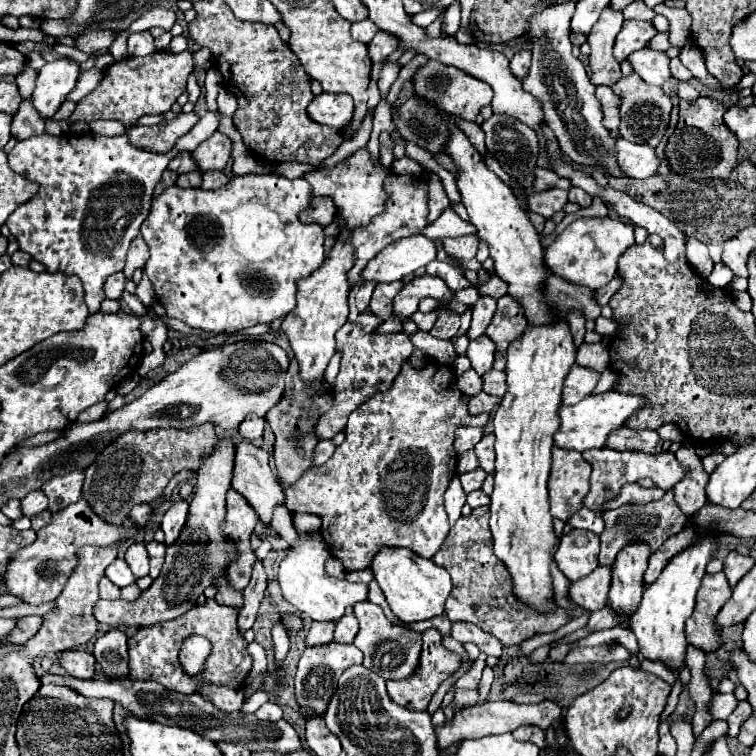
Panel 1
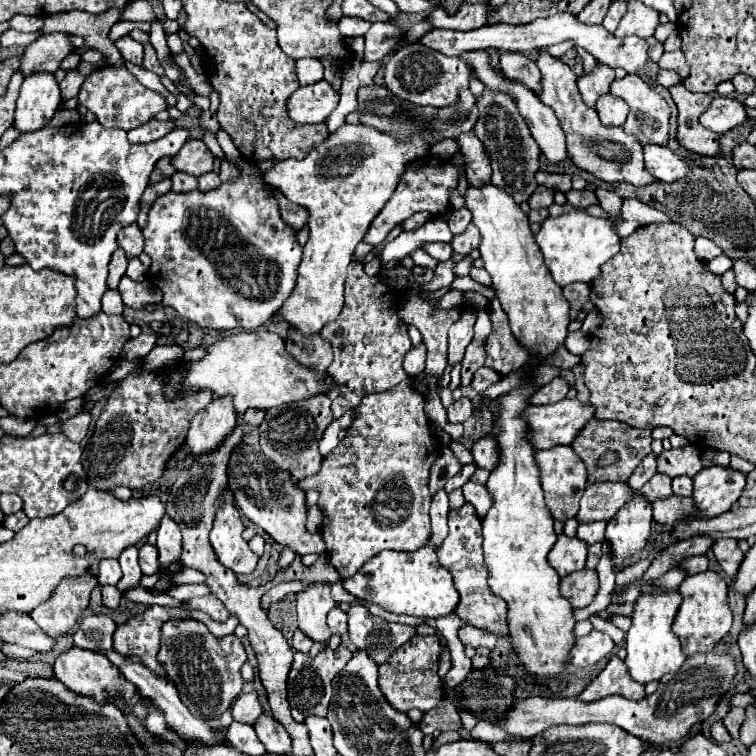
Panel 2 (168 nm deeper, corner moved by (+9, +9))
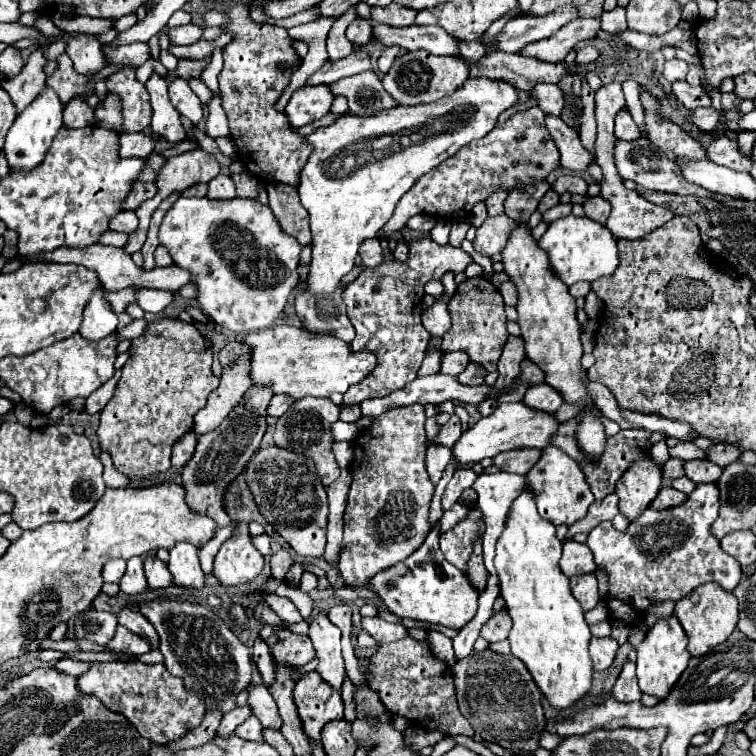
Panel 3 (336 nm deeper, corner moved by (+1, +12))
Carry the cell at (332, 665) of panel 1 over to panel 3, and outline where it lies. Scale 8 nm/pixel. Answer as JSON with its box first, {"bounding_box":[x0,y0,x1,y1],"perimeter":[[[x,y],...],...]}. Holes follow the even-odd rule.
{"bounding_box":[294,672,344,742],"perimeter":[[[314,672],[296,682],[294,704],[306,736],[316,742],[320,742],[320,732],[328,722],[344,718],[340,692],[328,688],[328,684],[324,684]]]}

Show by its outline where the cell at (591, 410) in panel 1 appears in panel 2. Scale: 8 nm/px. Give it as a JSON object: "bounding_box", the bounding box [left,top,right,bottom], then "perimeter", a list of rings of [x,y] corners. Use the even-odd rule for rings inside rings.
{"bounding_box":[524,399,594,449],"perimeter":[[[562,399],[552,405],[532,405],[524,417],[530,423],[532,443],[536,449],[556,445],[572,445],[582,427],[594,417],[592,405],[582,405],[578,399]]]}

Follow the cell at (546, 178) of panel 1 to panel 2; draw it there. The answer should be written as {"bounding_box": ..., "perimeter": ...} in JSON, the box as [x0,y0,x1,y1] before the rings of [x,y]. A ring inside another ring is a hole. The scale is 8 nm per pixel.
{"bounding_box":[536,171,572,193],"perimeter":[[[538,171],[536,173],[536,181],[544,187],[552,187],[554,191],[562,191],[562,193],[568,193],[572,189],[572,181],[570,181],[570,175],[564,173],[544,173],[544,171]]]}

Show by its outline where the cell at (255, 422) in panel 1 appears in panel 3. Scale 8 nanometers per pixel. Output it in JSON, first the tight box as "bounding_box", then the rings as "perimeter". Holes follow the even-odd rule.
{"bounding_box":[268,394,296,418],"perimeter":[[[278,394],[278,396],[274,396],[274,400],[272,400],[270,406],[268,406],[268,414],[280,418],[280,416],[284,416],[284,414],[288,412],[288,408],[290,408],[294,402],[296,402],[296,400],[290,398],[290,396],[286,396],[286,394]]]}

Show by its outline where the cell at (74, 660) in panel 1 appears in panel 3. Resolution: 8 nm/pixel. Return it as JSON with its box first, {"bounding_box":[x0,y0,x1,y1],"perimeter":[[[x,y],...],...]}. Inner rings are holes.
{"bounding_box":[78,660,206,744],"perimeter":[[[140,660],[128,664],[94,662],[92,668],[78,678],[78,688],[86,694],[96,696],[106,708],[126,716],[136,726],[136,730],[154,744],[180,740],[184,734],[194,730],[206,714],[206,708],[198,694],[188,690],[184,686],[184,680],[170,676],[164,664],[144,664]]]}

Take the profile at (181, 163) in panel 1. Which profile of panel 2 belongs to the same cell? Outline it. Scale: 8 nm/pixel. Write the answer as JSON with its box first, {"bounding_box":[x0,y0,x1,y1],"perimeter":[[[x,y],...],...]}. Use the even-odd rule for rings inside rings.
{"bounding_box":[152,157,176,183],"perimeter":[[[164,157],[164,159],[160,159],[160,163],[156,163],[156,171],[152,171],[152,183],[154,181],[160,181],[162,177],[170,177],[174,171],[176,171],[176,167],[172,167],[172,157]]]}

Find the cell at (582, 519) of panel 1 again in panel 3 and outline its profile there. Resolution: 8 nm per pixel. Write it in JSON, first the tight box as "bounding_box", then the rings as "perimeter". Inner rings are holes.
{"bounding_box":[586,484,742,626],"perimeter":[[[696,484],[694,492],[690,492],[680,506],[666,508],[666,510],[646,508],[636,520],[632,520],[628,524],[628,528],[624,532],[618,532],[612,526],[612,522],[598,524],[590,532],[586,544],[594,554],[596,566],[600,570],[604,570],[608,576],[608,600],[620,600],[622,604],[626,604],[630,608],[630,610],[610,612],[608,614],[610,620],[620,620],[620,622],[632,626],[642,618],[642,614],[646,612],[648,606],[652,606],[656,602],[664,602],[664,600],[678,602],[684,596],[688,596],[692,590],[696,590],[698,586],[708,584],[708,582],[716,582],[726,592],[732,592],[738,586],[738,582],[742,578],[740,564],[720,548],[718,540],[710,532],[710,526],[718,518],[718,508],[720,508],[720,496],[716,492],[716,484]]]}

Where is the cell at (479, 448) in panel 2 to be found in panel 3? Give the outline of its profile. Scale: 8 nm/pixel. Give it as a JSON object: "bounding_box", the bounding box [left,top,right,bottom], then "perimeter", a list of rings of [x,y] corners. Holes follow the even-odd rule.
{"bounding_box":[494,448,542,474],"perimeter":[[[522,448],[522,450],[508,450],[494,456],[494,466],[498,466],[504,472],[514,474],[528,474],[528,470],[540,460],[542,450],[538,448]]]}

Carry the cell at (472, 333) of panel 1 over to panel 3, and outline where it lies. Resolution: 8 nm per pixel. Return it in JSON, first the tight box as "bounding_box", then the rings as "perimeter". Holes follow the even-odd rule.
{"bounding_box":[440,352,468,376],"perimeter":[[[446,352],[442,354],[442,360],[440,360],[440,374],[446,374],[446,376],[458,376],[466,364],[468,364],[468,354],[466,352]]]}

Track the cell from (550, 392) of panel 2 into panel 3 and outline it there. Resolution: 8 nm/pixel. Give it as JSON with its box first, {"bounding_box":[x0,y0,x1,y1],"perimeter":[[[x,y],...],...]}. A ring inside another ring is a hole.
{"bounding_box":[522,384,562,412],"perimeter":[[[538,384],[538,386],[532,386],[528,388],[528,392],[524,394],[524,400],[522,400],[528,408],[534,408],[534,410],[540,410],[540,412],[556,412],[560,406],[562,406],[562,396],[560,392],[556,392],[552,386],[548,384]]]}

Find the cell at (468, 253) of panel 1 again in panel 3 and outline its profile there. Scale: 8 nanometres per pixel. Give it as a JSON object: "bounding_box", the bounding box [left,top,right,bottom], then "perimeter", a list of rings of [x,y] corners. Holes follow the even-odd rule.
{"bounding_box":[474,216,516,256],"perimeter":[[[508,216],[486,218],[486,222],[476,230],[476,240],[474,240],[476,252],[486,254],[486,256],[494,256],[494,254],[502,252],[504,246],[508,244],[510,232],[514,228],[516,228],[516,224]]]}

